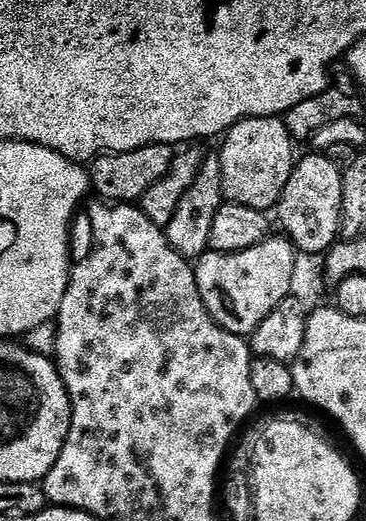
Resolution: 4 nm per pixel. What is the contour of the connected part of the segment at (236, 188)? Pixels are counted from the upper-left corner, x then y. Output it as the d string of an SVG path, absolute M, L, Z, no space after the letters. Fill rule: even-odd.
M268 115L251 117L230 127L223 136L221 147L221 193L228 202L247 205L247 209L272 212L291 181L295 140L287 133L284 118Z

